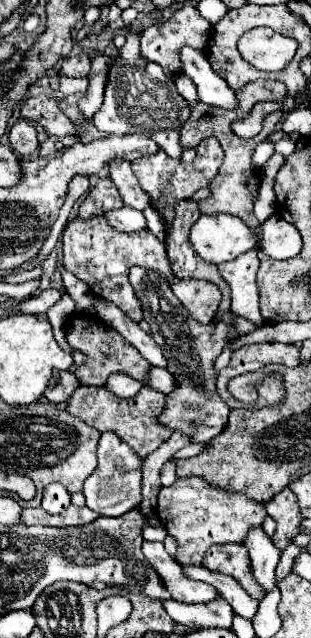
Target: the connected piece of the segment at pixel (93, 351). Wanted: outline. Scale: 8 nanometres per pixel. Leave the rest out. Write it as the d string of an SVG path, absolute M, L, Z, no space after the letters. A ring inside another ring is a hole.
M81 311L81 313L73 313L69 317L65 331L67 331L67 343L87 355L87 363L83 367L75 369L75 375L81 385L104 386L111 373L125 373L143 385L149 383L151 363L147 359L143 359L141 353L131 343L127 343L113 327L109 327L103 321L91 317L89 313Z

